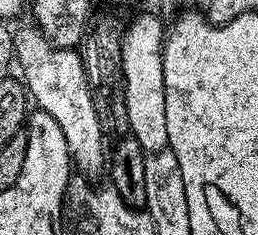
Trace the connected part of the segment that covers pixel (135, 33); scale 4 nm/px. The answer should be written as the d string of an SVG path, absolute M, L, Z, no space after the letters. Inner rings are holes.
M140 16L131 21L131 24L125 34L123 34L120 41L120 69L124 71L124 93L126 94L126 114L128 116L140 116L140 124L128 124L128 126L134 126L134 131L130 135L143 146L145 153L151 154L158 151L162 151L168 148L168 135L166 134L166 106L164 105L164 58L162 55L162 49L164 47L164 41L166 39L166 28L160 25L160 20L156 16ZM140 68L156 68L156 76L148 76L148 100L132 100L132 76L140 76Z

